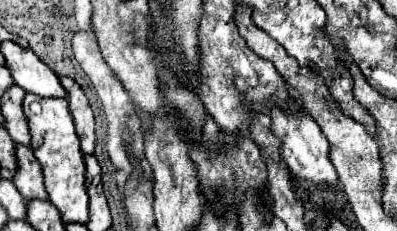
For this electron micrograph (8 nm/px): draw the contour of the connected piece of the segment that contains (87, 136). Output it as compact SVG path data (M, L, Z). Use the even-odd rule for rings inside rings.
M60 77L60 83L68 93L68 103L70 103L70 111L74 117L76 133L80 137L82 153L92 155L96 143L94 143L94 115L92 115L90 103L88 103L88 99L86 99L86 95L78 83L74 83L68 77Z

